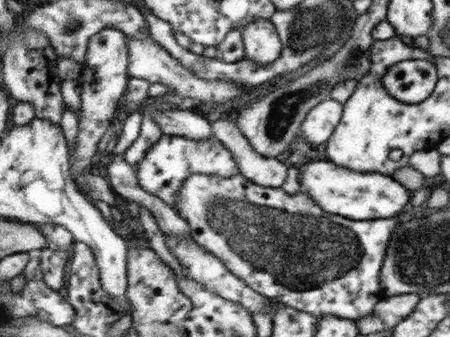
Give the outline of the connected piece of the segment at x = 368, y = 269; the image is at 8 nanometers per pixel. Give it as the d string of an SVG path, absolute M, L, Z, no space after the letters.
M241 172L231 178L223 178L222 176L211 174L193 174L184 182L180 188L180 202L178 202L177 210L184 214L185 220L190 224L192 237L208 251L217 255L233 274L242 278L257 294L262 294L265 298L269 298L275 305L284 305L295 310L306 312L316 319L320 316L330 314L331 316L341 316L347 320L356 321L358 318L369 314L375 304L381 299L384 294L380 287L380 272L379 268L383 266L383 260L391 241L391 236L395 226L397 226L397 218L383 218L383 220L349 220L321 210L317 203L309 198L307 193L297 193L290 195L281 187L269 188L259 186L252 180L249 180Z

